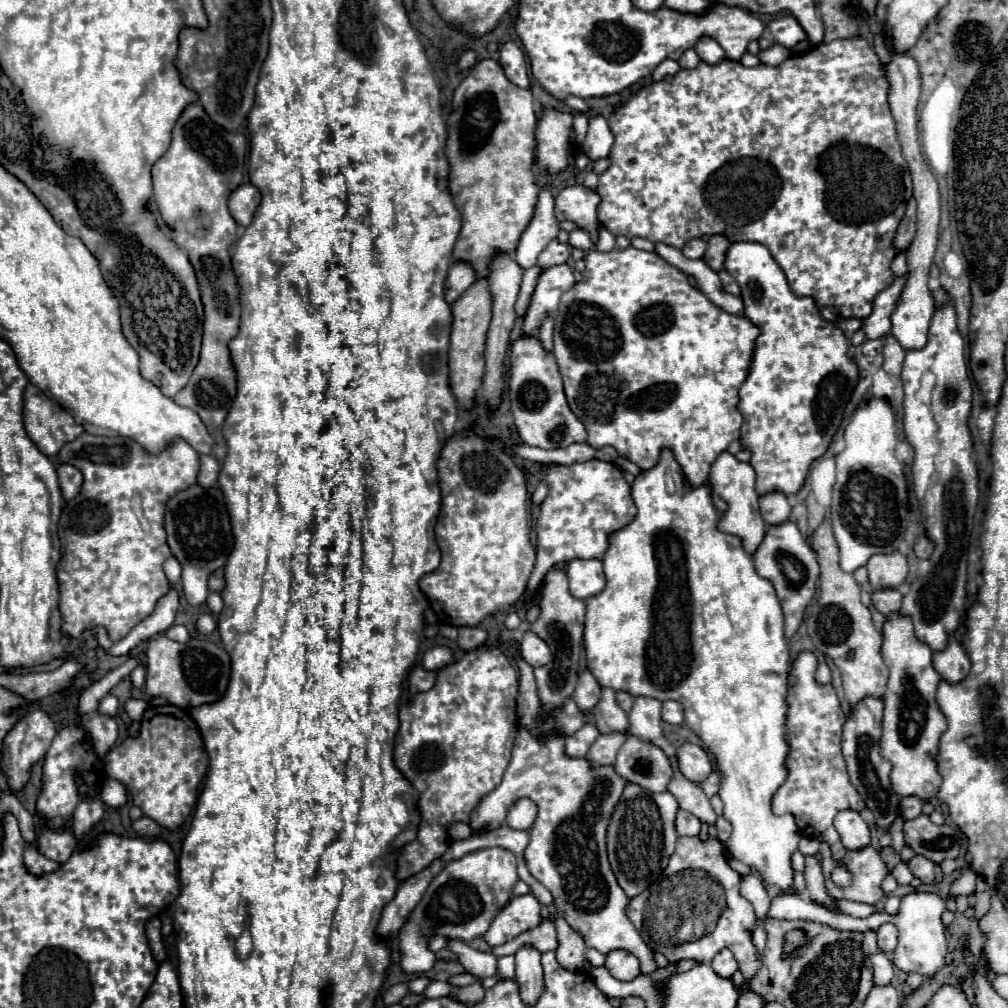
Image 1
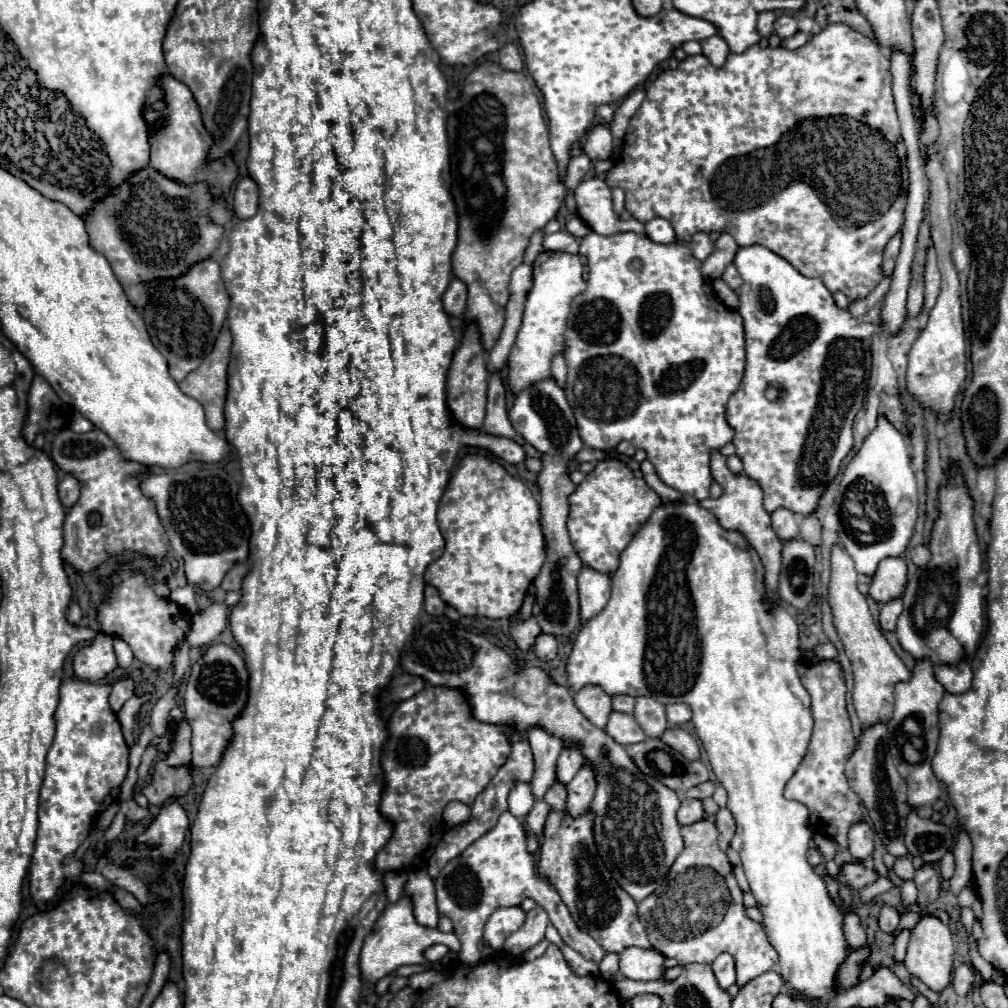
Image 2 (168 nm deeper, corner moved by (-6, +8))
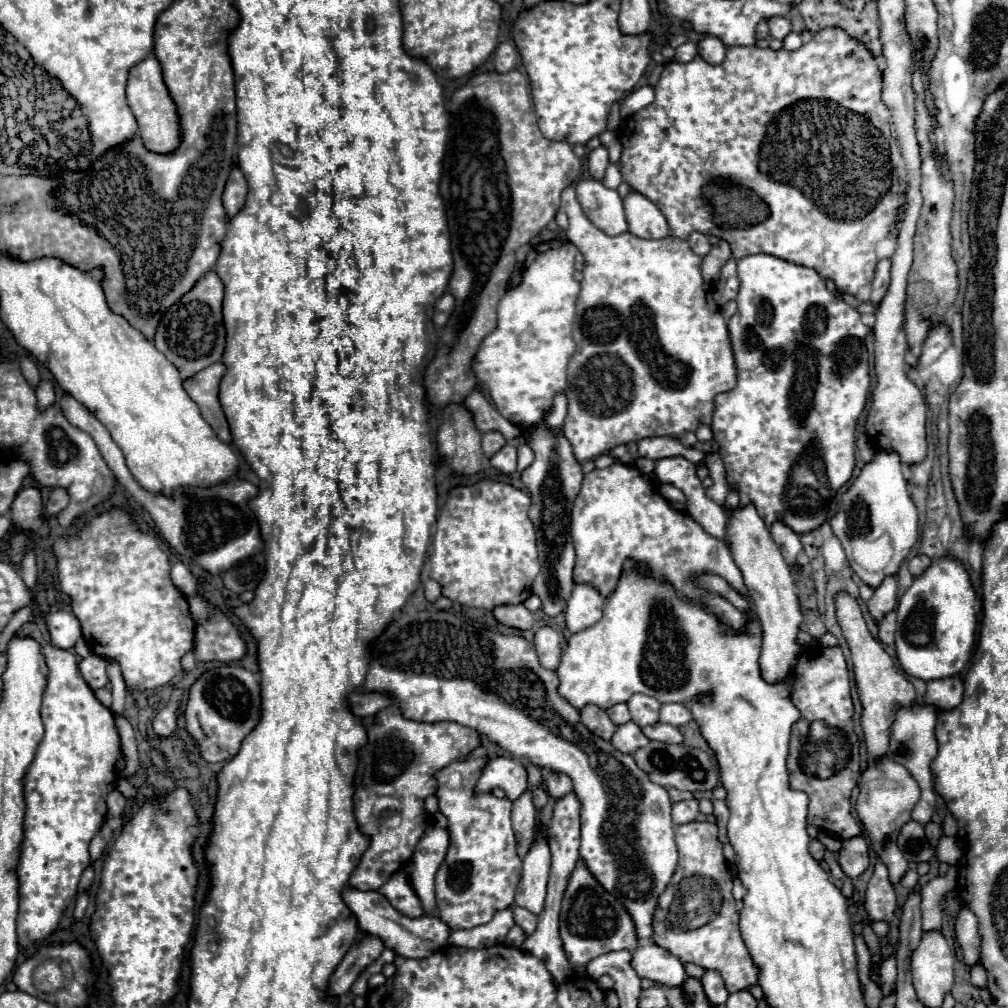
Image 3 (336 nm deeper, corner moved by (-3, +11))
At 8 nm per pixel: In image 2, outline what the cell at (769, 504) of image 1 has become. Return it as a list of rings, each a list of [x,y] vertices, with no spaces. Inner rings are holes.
[[[780,507],[770,517],[772,517],[772,529],[776,531],[776,535],[782,541],[798,537],[798,517],[796,517],[796,513],[792,513],[790,509]]]

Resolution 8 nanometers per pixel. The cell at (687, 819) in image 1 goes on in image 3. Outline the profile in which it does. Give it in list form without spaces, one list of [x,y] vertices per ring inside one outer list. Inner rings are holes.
[[[695,798],[673,804],[673,822],[677,826],[697,820],[697,816],[699,816],[699,806],[697,806],[697,800]]]

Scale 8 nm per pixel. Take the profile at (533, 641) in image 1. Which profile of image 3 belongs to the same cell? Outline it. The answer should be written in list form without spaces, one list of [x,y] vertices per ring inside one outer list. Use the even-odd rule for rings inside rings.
[[[543,626],[535,632],[535,650],[543,668],[555,670],[559,666],[561,642],[559,642],[559,634],[551,626]]]

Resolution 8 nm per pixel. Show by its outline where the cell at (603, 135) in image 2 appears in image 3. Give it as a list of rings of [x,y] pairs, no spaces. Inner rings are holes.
[[[599,146],[599,148],[591,150],[587,166],[589,166],[589,174],[591,174],[595,180],[603,180],[605,168],[609,166],[609,156],[607,156],[605,146]]]

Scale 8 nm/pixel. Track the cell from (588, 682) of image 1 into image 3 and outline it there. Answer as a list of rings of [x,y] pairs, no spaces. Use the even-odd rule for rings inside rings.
[[[585,706],[581,710],[581,722],[599,738],[603,740],[611,740],[613,732],[615,732],[615,724],[609,720],[607,712],[597,708],[597,706]]]

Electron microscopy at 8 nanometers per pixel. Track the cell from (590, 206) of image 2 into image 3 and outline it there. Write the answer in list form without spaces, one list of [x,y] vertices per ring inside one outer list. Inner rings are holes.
[[[583,180],[577,184],[577,200],[585,216],[607,236],[627,232],[623,200],[617,190],[611,190],[597,180]]]

